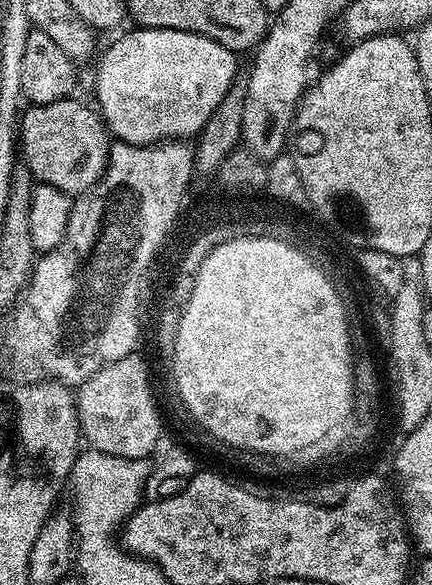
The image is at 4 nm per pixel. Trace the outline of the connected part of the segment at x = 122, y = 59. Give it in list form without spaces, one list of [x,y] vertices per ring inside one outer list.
[[[136,27],[134,31],[135,32],[125,33],[120,40],[113,41],[112,44],[104,50],[103,57],[101,57],[102,52],[98,57],[98,60],[100,60],[99,69],[95,72],[95,96],[99,99],[97,108],[101,113],[101,119],[104,125],[109,129],[110,135],[114,137],[116,141],[124,144],[162,144],[173,140],[186,141],[188,138],[198,137],[205,126],[205,122],[209,122],[213,110],[217,110],[217,106],[221,103],[221,98],[225,98],[229,86],[237,78],[237,72],[235,72],[235,60],[237,60],[236,53],[230,52],[225,46],[221,46],[217,42],[213,42],[201,34],[193,34],[192,32],[141,27]]]

